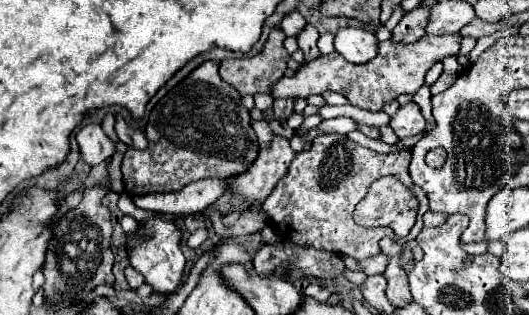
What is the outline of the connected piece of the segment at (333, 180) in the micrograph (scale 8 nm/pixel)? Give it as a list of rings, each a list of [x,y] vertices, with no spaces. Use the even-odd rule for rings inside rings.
[[[319,134],[317,138],[313,138],[311,150],[295,156],[287,176],[281,178],[273,192],[267,196],[263,210],[267,212],[271,226],[277,228],[279,236],[291,238],[291,242],[297,242],[299,246],[313,246],[317,250],[353,256],[355,260],[365,260],[379,252],[381,238],[385,236],[395,238],[390,228],[361,228],[353,220],[355,204],[363,200],[363,194],[367,194],[369,184],[373,184],[377,178],[395,174],[419,198],[417,222],[409,235],[398,238],[402,240],[397,242],[404,244],[414,240],[423,228],[421,216],[429,210],[429,202],[427,194],[417,184],[413,184],[409,176],[409,162],[411,162],[409,148],[401,148],[391,154],[377,154],[355,144],[343,134]]]

